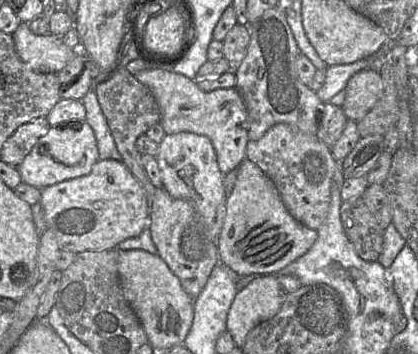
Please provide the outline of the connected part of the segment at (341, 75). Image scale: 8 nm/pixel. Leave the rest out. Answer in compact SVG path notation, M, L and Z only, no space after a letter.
M380 58L379 60L362 59L351 64L329 66L324 84L316 94L322 102L329 102L332 97L345 89L352 75L365 69L376 71L378 69L379 71L384 62L386 62L386 58Z

